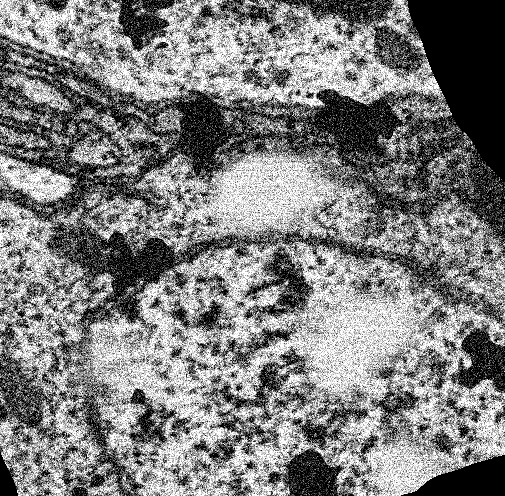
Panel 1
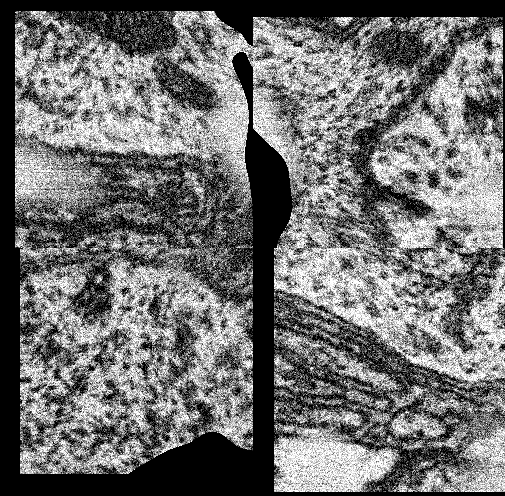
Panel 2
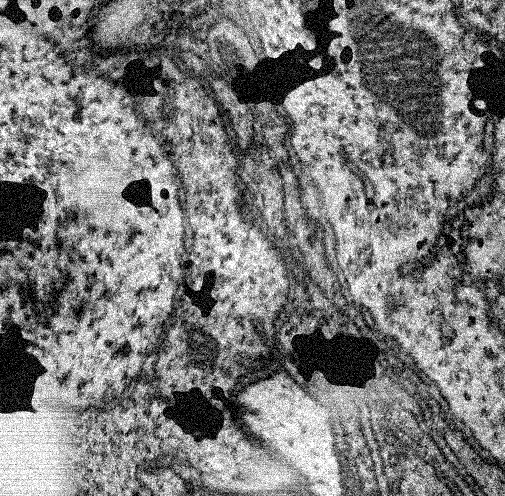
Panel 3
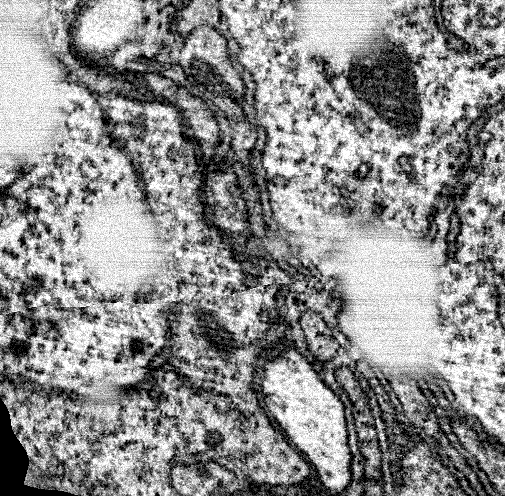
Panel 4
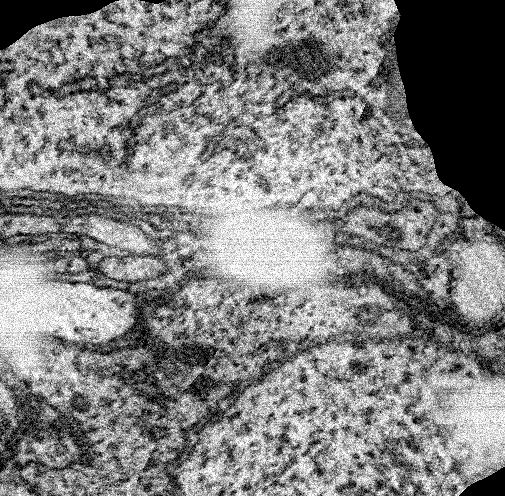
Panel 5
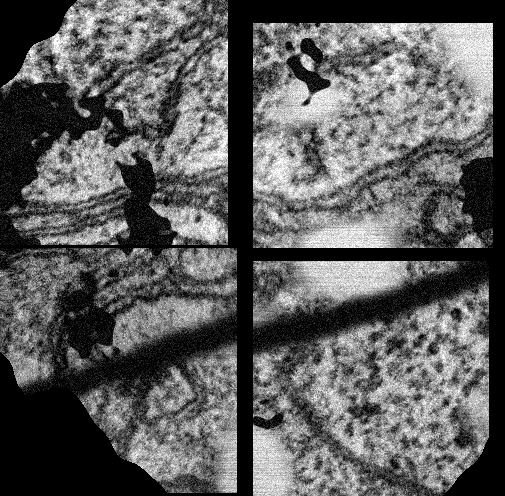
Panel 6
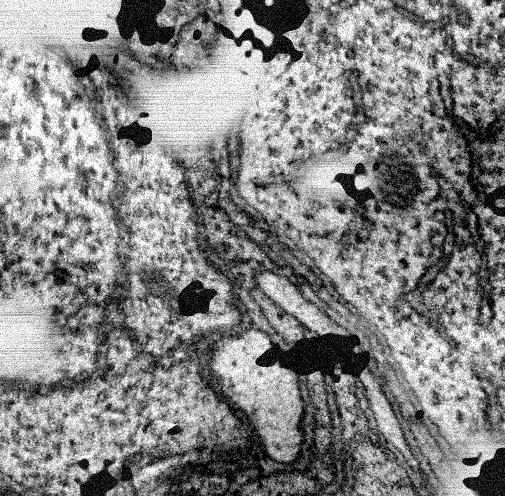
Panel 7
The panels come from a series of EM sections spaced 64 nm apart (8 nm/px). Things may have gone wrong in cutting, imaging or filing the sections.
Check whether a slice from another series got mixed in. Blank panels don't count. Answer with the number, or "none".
none

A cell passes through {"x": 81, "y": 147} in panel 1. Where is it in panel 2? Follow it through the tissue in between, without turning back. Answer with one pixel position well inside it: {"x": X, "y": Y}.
{"x": 410, "y": 423}

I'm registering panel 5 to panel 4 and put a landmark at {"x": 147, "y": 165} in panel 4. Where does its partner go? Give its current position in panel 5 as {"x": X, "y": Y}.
{"x": 329, "y": 318}

